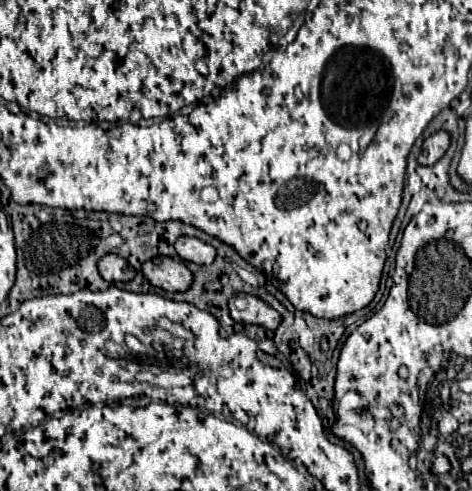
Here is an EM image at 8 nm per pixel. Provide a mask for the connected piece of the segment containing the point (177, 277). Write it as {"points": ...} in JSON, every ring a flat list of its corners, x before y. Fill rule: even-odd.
{"points":[[153,257,143,265,143,273,153,287,165,291,187,291,193,283,193,273,185,263,171,257]]}

